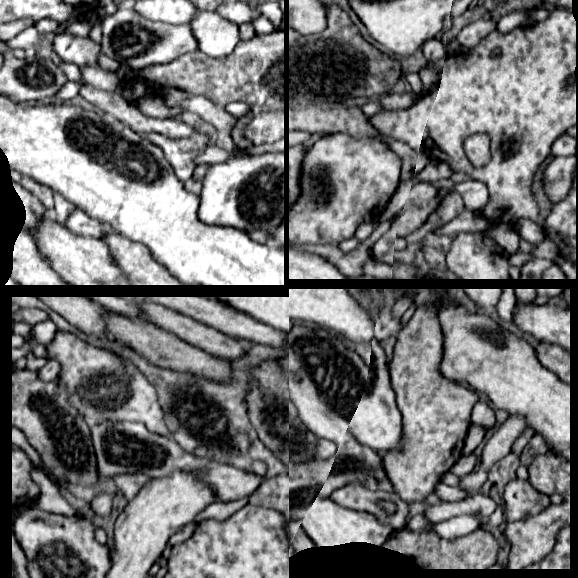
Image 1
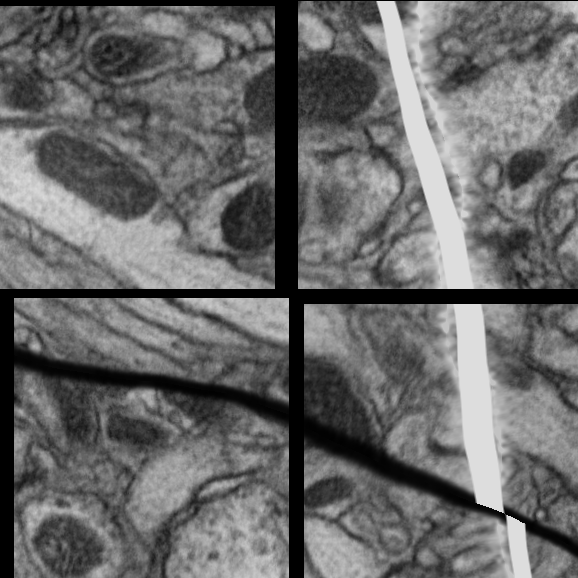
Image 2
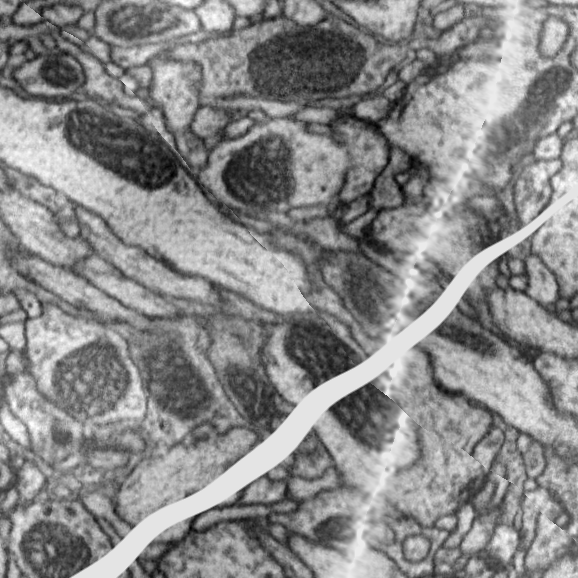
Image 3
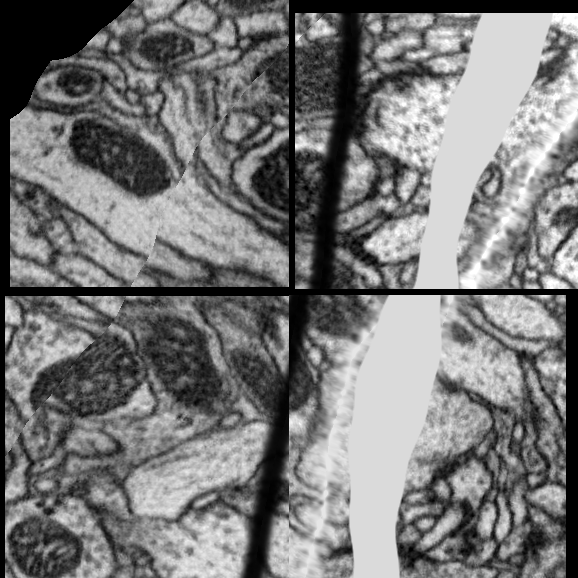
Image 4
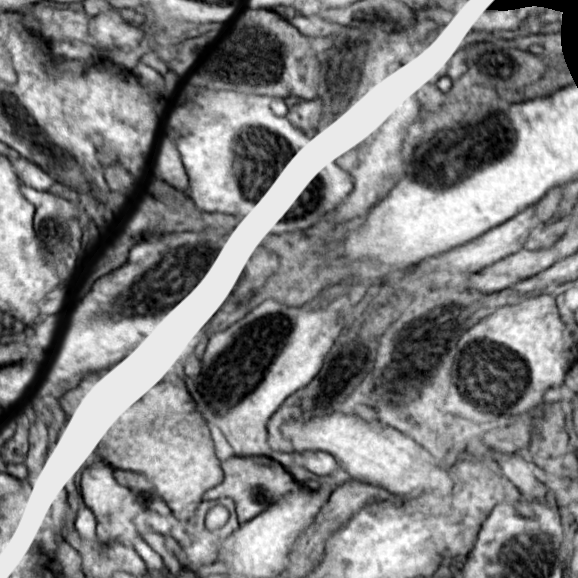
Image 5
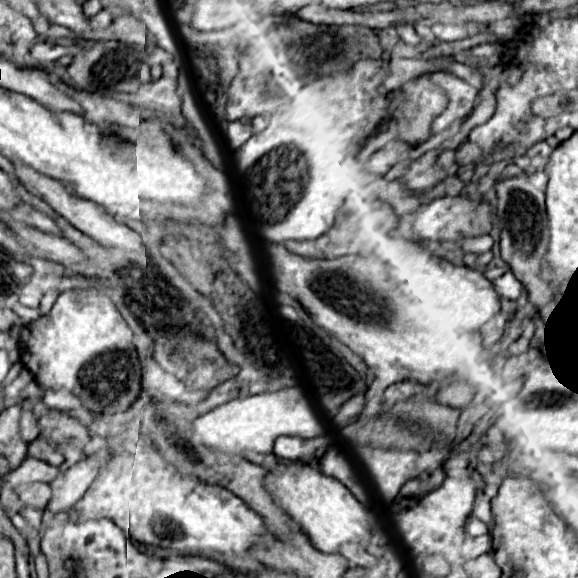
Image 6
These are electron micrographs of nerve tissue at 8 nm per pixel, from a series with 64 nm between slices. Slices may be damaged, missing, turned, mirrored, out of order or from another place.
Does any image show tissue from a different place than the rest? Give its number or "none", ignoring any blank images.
none

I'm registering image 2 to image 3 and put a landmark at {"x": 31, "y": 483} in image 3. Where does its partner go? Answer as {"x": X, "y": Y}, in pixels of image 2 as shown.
{"x": 46, "y": 474}

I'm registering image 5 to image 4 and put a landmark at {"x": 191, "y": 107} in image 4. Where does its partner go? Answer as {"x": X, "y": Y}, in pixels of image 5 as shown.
{"x": 353, "y": 77}

